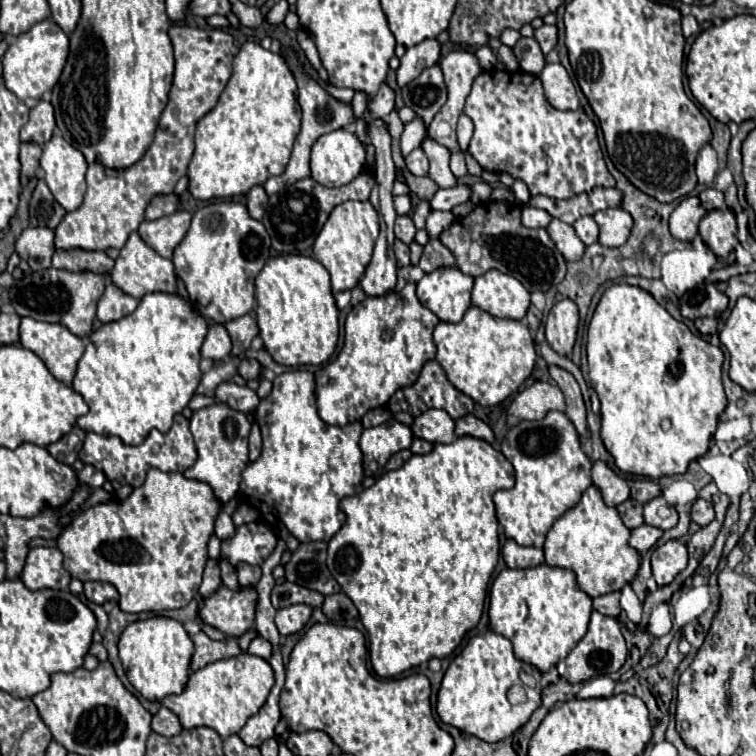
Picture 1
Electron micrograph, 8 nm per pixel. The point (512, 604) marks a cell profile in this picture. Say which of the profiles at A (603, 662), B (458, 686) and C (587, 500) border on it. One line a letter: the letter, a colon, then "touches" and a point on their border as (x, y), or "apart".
A: touches (578, 641)
B: touches (514, 653)
C: touches (574, 574)

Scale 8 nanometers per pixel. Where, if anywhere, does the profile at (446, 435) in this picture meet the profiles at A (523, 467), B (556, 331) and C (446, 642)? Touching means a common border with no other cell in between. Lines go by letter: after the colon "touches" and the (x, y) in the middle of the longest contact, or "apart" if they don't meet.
A: apart
B: apart
C: touches (446, 442)

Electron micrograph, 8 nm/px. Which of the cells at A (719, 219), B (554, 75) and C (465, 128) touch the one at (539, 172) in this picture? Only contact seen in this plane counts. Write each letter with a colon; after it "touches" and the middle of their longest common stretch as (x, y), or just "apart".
A: apart
B: touches (549, 102)
C: touches (473, 128)

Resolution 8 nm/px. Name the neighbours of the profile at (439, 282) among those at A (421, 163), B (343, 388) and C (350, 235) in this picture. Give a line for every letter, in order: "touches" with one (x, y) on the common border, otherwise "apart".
A: apart
B: touches (424, 305)
C: apart

